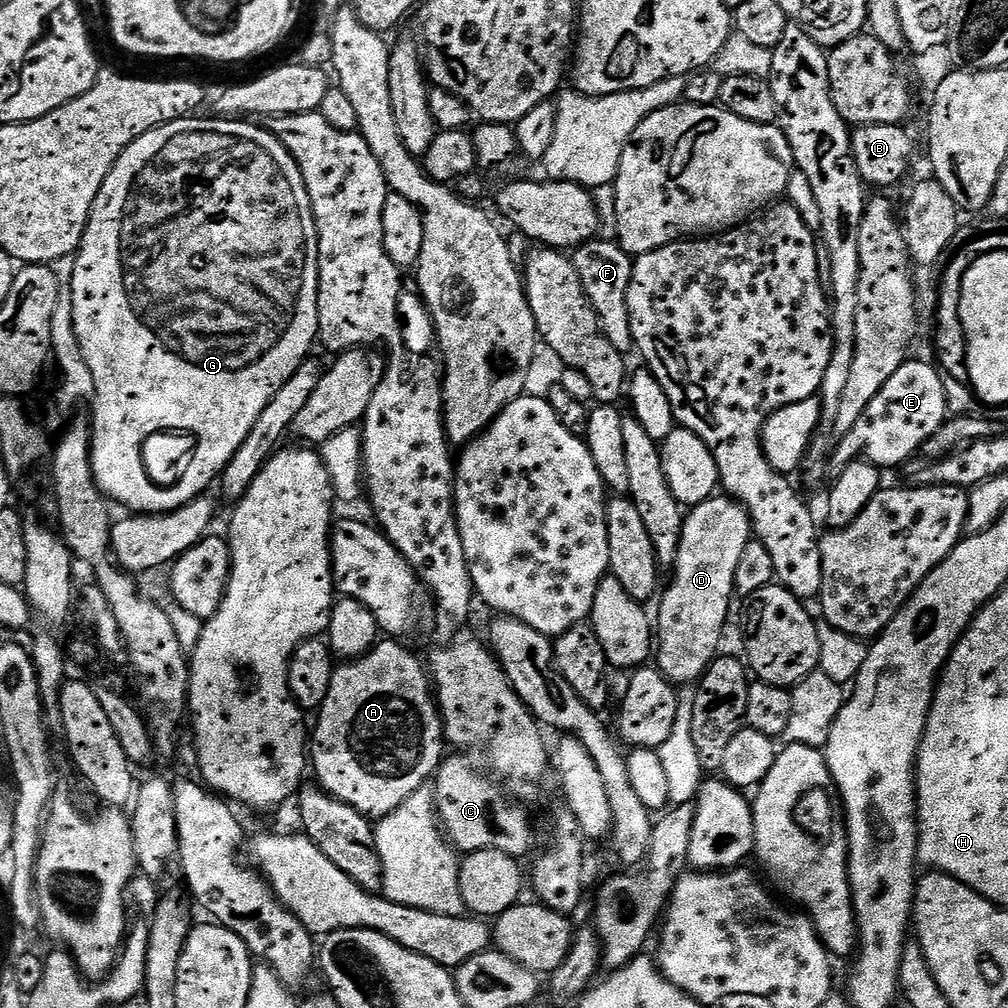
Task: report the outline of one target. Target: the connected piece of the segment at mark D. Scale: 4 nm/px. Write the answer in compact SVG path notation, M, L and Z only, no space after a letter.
M724 494L713 495L712 499L704 500L701 504L695 505L685 515L684 518L684 529L682 530L682 538L680 539L680 545L678 546L678 554L676 555L676 563L671 569L672 581L667 584L663 589L662 595L659 597L660 600L660 624L658 620L658 656L660 652L660 661L658 661L658 667L669 680L672 681L673 685L679 686L683 684L690 684L699 681L700 677L704 675L704 671L708 669L709 664L716 659L718 655L718 640L722 635L723 624L727 620L728 608L734 601L734 593L736 590L736 583L734 582L734 570L738 570L738 562L742 559L742 549L746 546L746 542L753 539L754 533L752 530L752 519L748 516L748 509L740 503L739 500L729 498Z

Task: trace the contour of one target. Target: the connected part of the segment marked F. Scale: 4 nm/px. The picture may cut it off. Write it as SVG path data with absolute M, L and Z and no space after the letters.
M593 238L571 253L572 265L578 270L578 278L584 287L588 304L600 320L600 328L606 334L610 346L628 354L633 351L634 341L630 330L628 313L628 291L632 281L633 257L620 247L619 243Z

